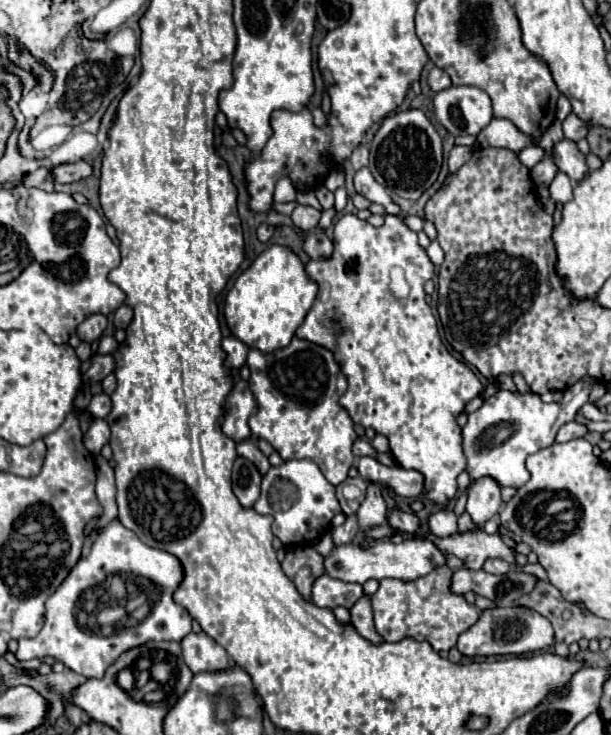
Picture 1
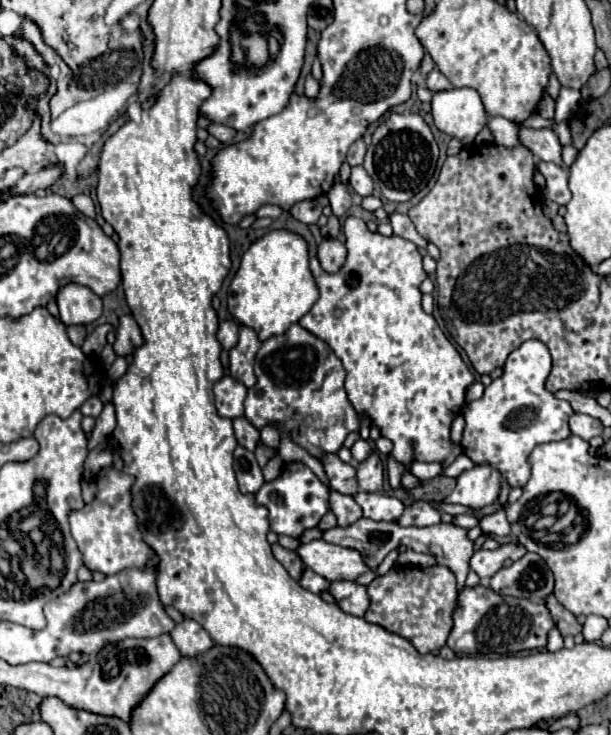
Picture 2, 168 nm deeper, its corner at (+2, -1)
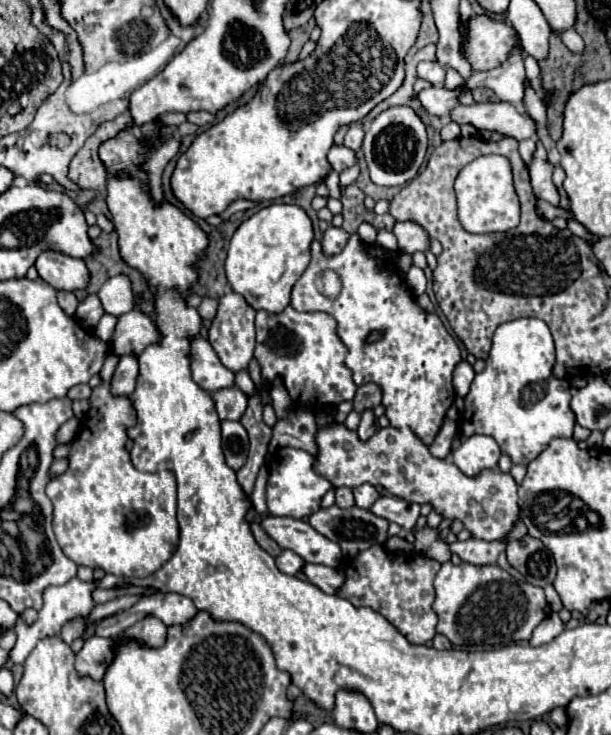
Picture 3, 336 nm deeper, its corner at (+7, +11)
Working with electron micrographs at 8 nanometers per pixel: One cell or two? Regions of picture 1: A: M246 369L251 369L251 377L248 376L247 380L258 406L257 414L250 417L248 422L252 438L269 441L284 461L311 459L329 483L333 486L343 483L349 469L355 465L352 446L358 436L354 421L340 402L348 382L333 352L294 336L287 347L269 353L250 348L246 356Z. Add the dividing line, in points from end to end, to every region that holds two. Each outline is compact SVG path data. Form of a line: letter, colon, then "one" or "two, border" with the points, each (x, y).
A: one

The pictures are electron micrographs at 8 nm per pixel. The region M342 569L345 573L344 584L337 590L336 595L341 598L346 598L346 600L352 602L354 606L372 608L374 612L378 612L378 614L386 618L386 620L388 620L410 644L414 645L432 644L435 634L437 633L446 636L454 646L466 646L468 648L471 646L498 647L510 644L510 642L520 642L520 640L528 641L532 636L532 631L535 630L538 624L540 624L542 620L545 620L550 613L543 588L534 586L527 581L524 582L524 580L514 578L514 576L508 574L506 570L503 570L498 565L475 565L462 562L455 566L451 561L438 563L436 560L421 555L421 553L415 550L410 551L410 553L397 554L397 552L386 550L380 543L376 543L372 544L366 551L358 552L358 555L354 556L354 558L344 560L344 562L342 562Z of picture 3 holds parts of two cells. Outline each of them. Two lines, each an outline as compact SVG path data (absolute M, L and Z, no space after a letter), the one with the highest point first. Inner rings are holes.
M380 543L342 562L344 584L336 595L346 598L357 607L372 608L381 614L410 644L432 644L437 634L438 617L432 609L434 580L441 563L413 550L410 553L390 552Z
M451 561L441 563L433 586L435 598L432 609L438 617L437 633L446 636L454 646L498 647L510 642L528 641L532 631L550 613L543 588L514 578L498 565L475 565L462 562L455 566Z

